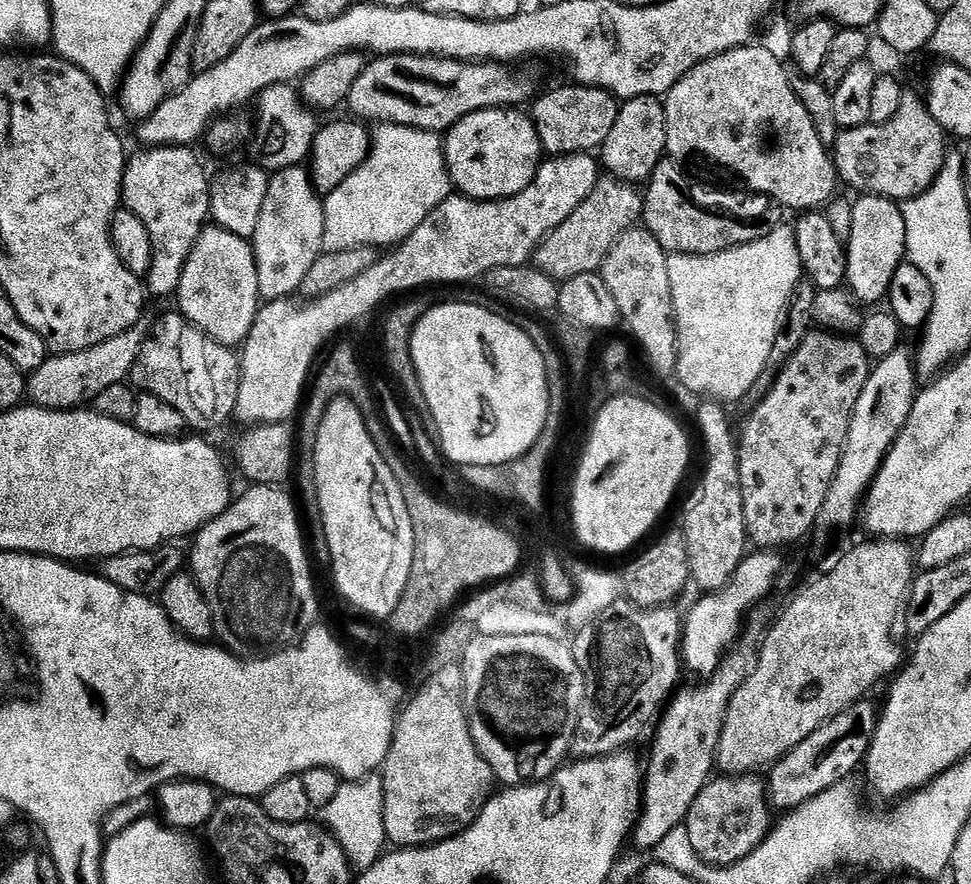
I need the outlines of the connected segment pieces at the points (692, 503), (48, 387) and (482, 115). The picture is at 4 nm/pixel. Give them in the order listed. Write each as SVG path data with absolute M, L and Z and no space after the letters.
M704 402L696 412L696 424L704 435L704 452L708 461L704 464L704 473L700 476L700 485L688 496L684 504L684 525L682 531L688 547L688 561L690 562L690 580L697 584L701 593L717 592L730 582L734 570L744 561L750 548L746 518L742 514L742 478L740 477L740 454L738 451L738 436L732 432L732 424L724 413L725 405L720 402Z
M141 318L130 330L114 334L98 346L90 346L81 352L61 352L49 355L38 370L26 380L26 396L37 408L49 408L52 412L80 410L91 405L102 394L102 390L115 384L125 383L132 375L132 367L142 350L142 342L148 336L150 327L147 319Z
M487 108L462 118L443 137L448 177L459 195L504 200L530 186L542 163L540 139L531 119L512 108Z

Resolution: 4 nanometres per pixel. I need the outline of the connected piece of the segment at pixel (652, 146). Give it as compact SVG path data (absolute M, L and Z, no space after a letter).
M635 96L632 100L623 101L618 122L614 122L614 130L610 130L610 138L606 138L602 149L602 164L607 175L623 180L625 184L643 185L652 176L658 162L665 159L667 129L664 106L657 97Z

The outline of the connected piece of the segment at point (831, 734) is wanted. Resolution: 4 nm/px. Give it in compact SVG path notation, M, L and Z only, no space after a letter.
M868 698L858 700L845 712L831 716L810 738L802 738L794 750L771 765L766 776L766 791L773 809L791 810L810 802L810 798L818 798L818 794L830 790L830 786L845 783L851 777L848 775L867 761L880 721L880 708L870 701Z

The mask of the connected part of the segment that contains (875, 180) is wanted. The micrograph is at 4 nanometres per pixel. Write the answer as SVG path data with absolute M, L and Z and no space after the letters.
M905 91L898 114L885 124L871 122L857 128L845 128L831 149L836 175L855 191L869 196L885 196L897 202L921 196L938 178L950 151L946 133L930 114L927 103Z

